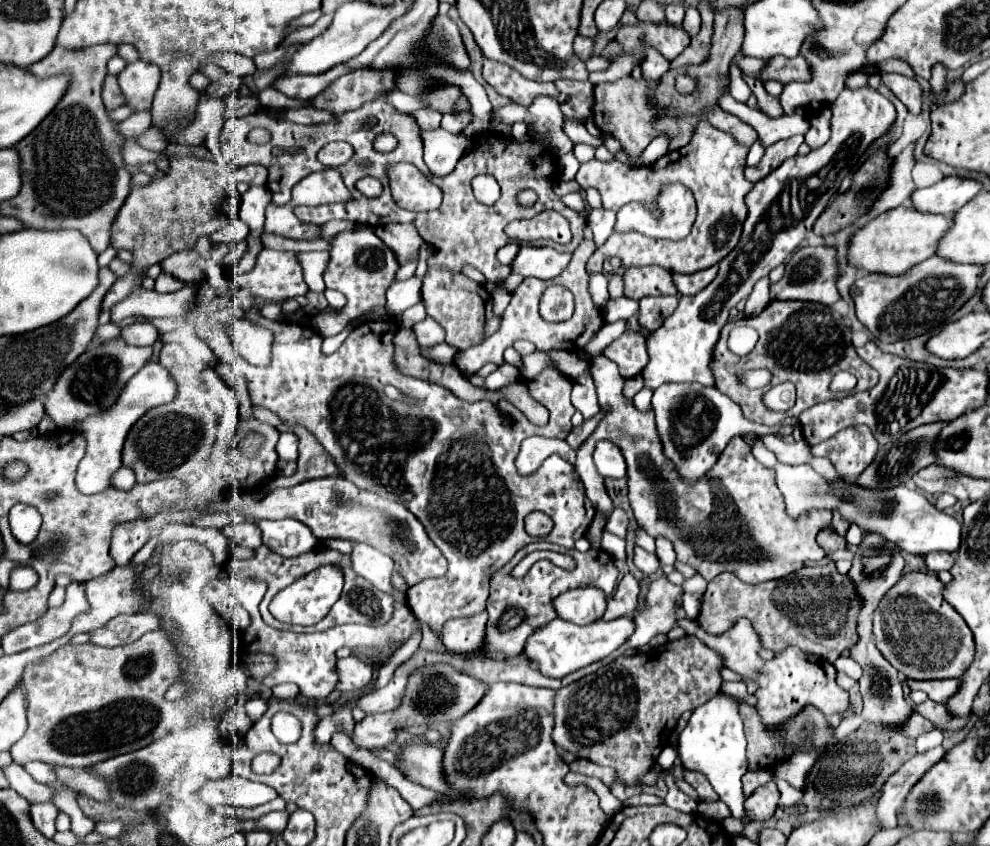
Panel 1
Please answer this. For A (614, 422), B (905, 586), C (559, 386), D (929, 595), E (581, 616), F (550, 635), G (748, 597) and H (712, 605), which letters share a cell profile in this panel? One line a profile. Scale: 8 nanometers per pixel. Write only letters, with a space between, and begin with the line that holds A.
A
B D
C
E
F
G H

